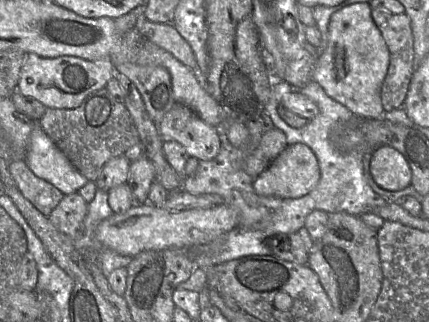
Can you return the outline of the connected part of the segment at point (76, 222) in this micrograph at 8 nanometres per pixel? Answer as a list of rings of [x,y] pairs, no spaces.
[[[78,193],[64,195],[48,219],[57,230],[72,239],[76,239],[83,231],[87,205]]]

